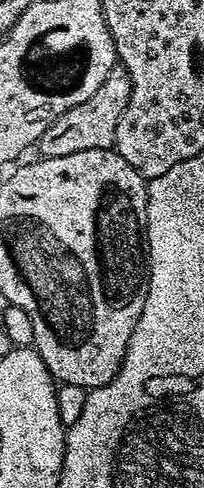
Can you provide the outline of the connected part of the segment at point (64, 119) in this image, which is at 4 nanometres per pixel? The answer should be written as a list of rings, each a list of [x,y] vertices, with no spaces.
[[[117,66],[106,74],[106,82],[86,98],[86,102],[78,102],[78,106],[70,106],[58,119],[52,121],[39,133],[41,157],[62,158],[62,154],[78,154],[78,150],[102,150],[112,148],[116,143],[118,122],[126,110],[130,100],[132,83],[128,71]]]

